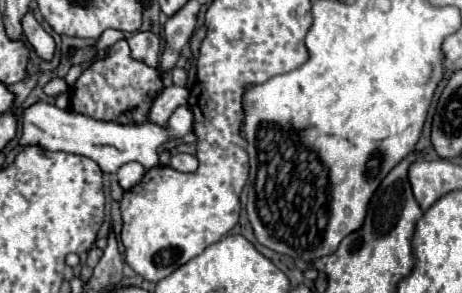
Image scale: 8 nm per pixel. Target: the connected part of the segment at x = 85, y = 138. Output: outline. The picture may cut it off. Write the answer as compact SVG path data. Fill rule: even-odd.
M33 103L21 113L23 119L23 137L21 145L39 145L47 151L69 151L83 157L93 159L103 173L117 173L121 165L137 161L145 169L153 169L159 165L157 149L169 141L169 139L181 139L193 129L193 113L189 113L189 107L181 105L175 109L175 113L169 119L167 127L161 127L157 123L149 125L117 125L109 121L95 121L91 117L63 111L57 105L51 103Z

